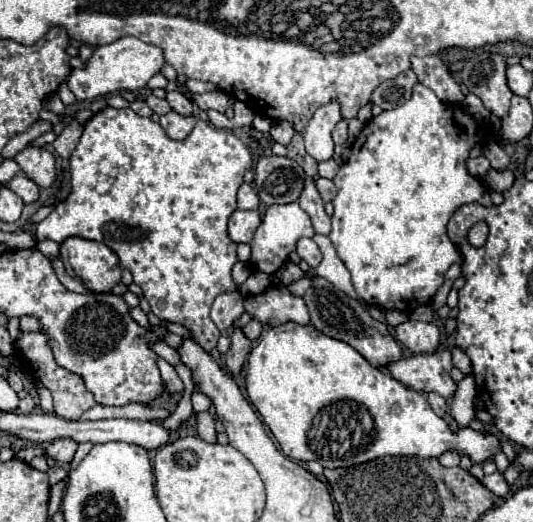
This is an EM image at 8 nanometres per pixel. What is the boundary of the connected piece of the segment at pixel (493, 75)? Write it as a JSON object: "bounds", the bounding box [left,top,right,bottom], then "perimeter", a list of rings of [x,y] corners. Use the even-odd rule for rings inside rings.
{"bounds":[460,53,514,119],"perimeter":[[[476,53],[464,63],[460,79],[470,93],[482,99],[484,107],[492,115],[498,119],[508,115],[510,99],[514,93],[506,83],[506,59],[500,53]]]}

